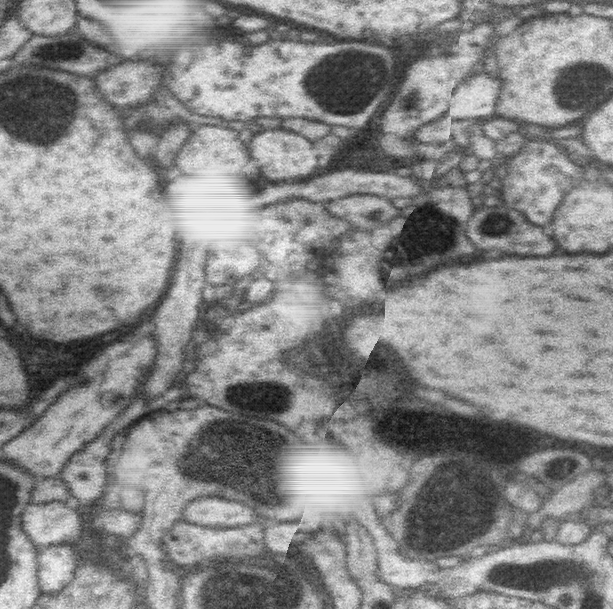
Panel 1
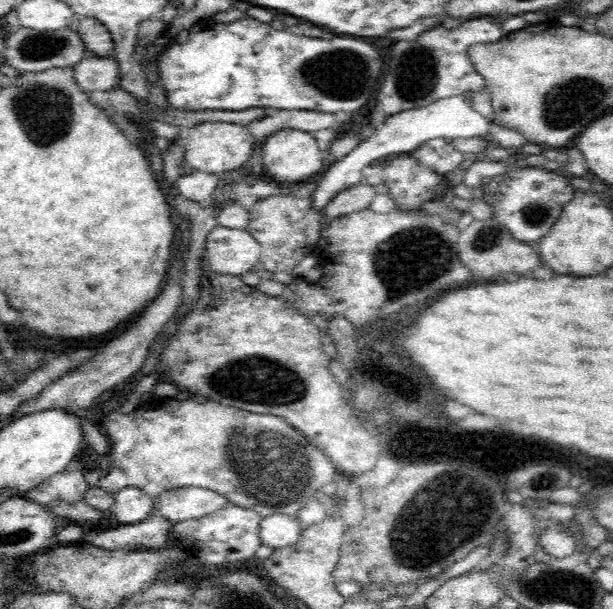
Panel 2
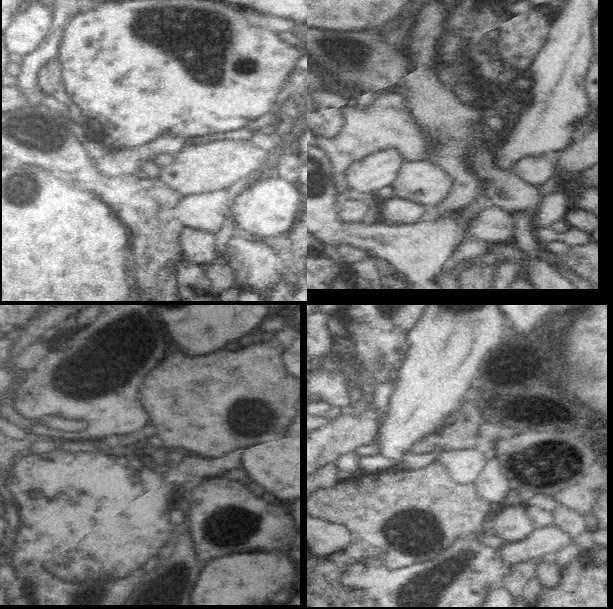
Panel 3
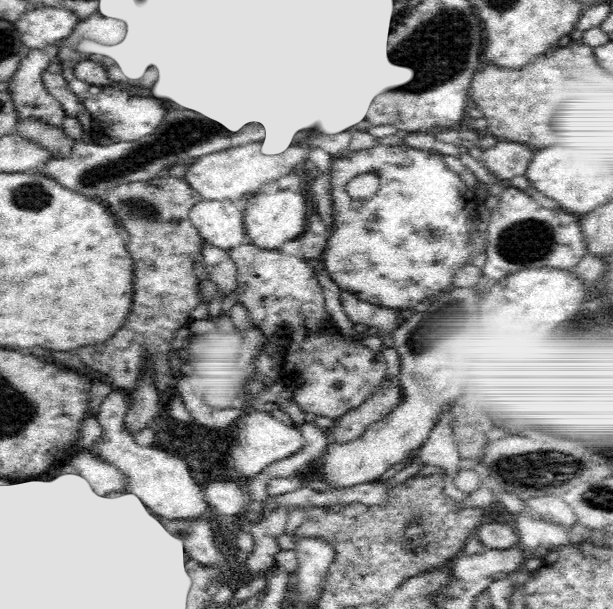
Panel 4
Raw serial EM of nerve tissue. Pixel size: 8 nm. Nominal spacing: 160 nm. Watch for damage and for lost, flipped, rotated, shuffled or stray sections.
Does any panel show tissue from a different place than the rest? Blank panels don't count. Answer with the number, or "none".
none

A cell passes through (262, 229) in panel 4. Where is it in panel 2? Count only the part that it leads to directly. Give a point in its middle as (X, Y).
(290, 155)

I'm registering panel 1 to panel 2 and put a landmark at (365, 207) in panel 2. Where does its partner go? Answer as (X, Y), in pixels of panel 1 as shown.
(361, 219)

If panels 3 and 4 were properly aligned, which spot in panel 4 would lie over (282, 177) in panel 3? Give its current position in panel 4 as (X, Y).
(294, 175)

